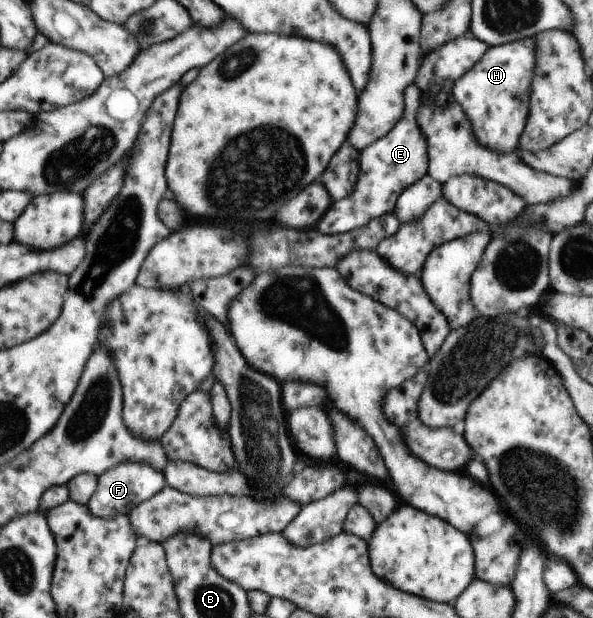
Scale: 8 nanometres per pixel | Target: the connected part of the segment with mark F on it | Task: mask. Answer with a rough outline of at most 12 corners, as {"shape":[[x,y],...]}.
{"shape":[[122,462],[98,478],[92,516],[130,515],[166,478],[154,466]]}

